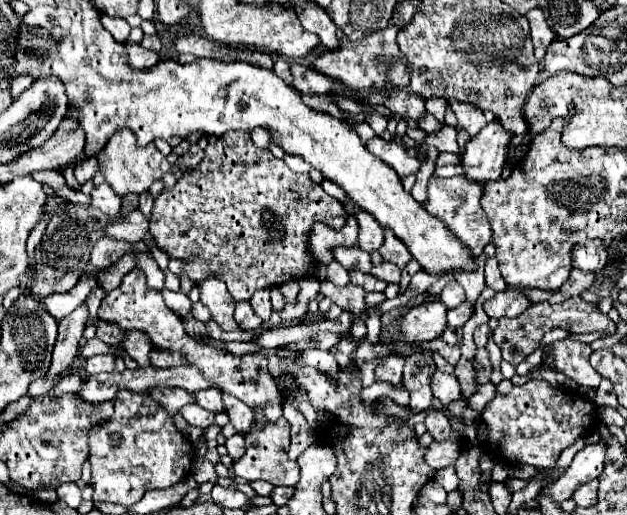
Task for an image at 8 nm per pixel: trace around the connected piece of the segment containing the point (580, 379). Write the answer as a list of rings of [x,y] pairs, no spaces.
[[[573,339],[557,341],[551,345],[551,351],[543,355],[541,365],[575,379],[579,385],[599,387],[601,377],[589,363],[591,351],[593,349],[589,347],[589,343],[581,343]]]

